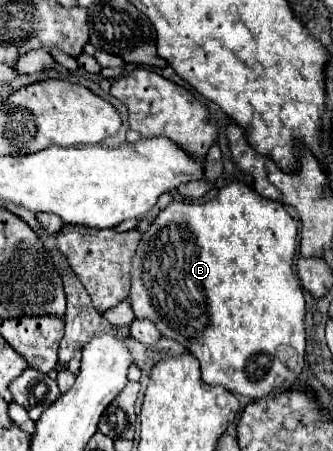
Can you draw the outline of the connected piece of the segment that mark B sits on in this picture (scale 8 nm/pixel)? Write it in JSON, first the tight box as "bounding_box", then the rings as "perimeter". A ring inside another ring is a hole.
{"bounding_box":[129,182,305,398],"perimeter":[[[229,182],[219,192],[207,200],[207,202],[171,202],[165,210],[159,212],[155,222],[149,226],[149,230],[143,234],[143,240],[139,242],[137,254],[133,256],[131,264],[131,290],[129,290],[129,302],[133,308],[133,314],[137,320],[147,318],[151,320],[165,338],[173,338],[179,344],[183,344],[191,354],[197,356],[201,362],[201,376],[203,382],[211,386],[223,386],[229,392],[243,394],[247,398],[261,398],[277,392],[291,390],[297,382],[297,376],[301,374],[305,366],[305,296],[297,272],[293,270],[293,256],[297,248],[297,222],[287,214],[281,202],[269,200],[259,196],[253,188],[249,188],[243,182]]]}

